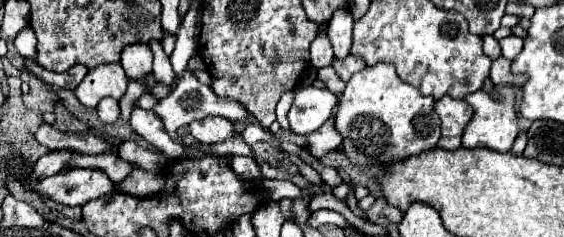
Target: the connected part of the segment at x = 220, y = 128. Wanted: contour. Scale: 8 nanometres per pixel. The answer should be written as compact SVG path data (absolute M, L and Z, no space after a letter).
M205 117L201 121L193 121L189 125L189 133L205 145L213 145L213 143L221 143L229 139L235 133L235 129L231 121L223 117Z

